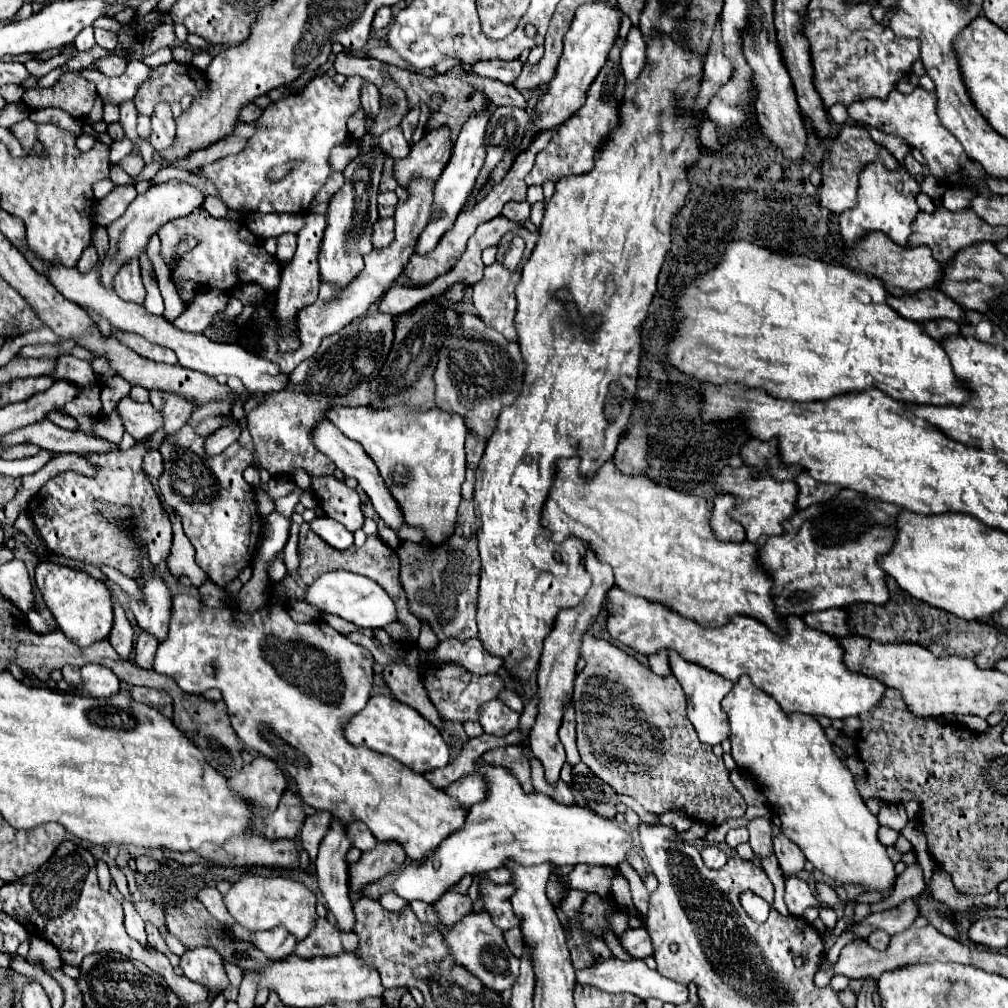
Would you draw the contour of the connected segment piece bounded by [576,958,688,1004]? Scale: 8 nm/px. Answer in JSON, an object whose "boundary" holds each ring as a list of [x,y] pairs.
{"boundary":[[[612,958],[612,960],[606,960],[602,964],[594,964],[590,968],[578,970],[576,978],[578,978],[580,984],[590,984],[590,986],[596,986],[596,988],[612,992],[612,994],[628,992],[628,994],[634,994],[634,996],[638,996],[642,1000],[658,998],[658,1000],[670,1002],[670,1004],[684,1004],[688,1000],[688,988],[684,984],[676,984],[672,980],[666,980],[656,970],[650,970],[642,960],[636,960],[636,958],[632,958],[628,962]]]}

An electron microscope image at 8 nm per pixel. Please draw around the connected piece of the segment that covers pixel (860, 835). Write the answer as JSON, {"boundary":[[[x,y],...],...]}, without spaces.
{"boundary":[[[740,678],[740,680],[734,684],[734,688],[730,690],[730,694],[722,700],[722,706],[724,706],[726,714],[728,714],[730,728],[732,728],[732,734],[730,734],[732,758],[736,760],[738,768],[744,768],[744,770],[748,770],[748,772],[752,772],[752,774],[756,776],[758,788],[760,788],[762,794],[768,798],[772,812],[774,812],[774,814],[780,818],[780,822],[782,822],[782,826],[780,826],[782,832],[784,832],[794,844],[798,844],[798,848],[804,852],[806,860],[812,862],[814,868],[818,868],[820,872],[824,872],[826,876],[830,876],[838,886],[860,886],[860,888],[864,888],[864,892],[886,892],[886,890],[890,890],[890,888],[894,886],[896,872],[894,872],[894,862],[892,862],[892,860],[888,858],[888,854],[886,854],[886,846],[878,840],[878,828],[880,828],[880,824],[878,824],[876,816],[866,808],[864,800],[860,798],[860,794],[858,794],[858,790],[856,790],[856,786],[854,786],[854,776],[850,774],[850,770],[842,764],[842,760],[840,760],[840,758],[836,756],[836,752],[832,750],[832,744],[828,742],[822,726],[810,715],[800,713],[784,714],[784,712],[780,710],[780,706],[778,706],[766,692],[762,692],[760,688],[754,688],[754,684],[752,684],[748,678]]]}

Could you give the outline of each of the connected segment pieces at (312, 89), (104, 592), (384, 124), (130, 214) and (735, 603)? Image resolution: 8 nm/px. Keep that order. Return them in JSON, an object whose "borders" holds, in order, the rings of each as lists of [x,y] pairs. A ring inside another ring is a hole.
{"borders":[[[[318,76],[314,78],[302,92],[292,94],[276,104],[272,104],[270,108],[264,110],[264,114],[258,120],[256,126],[256,134],[250,138],[248,146],[234,156],[224,156],[212,164],[202,166],[202,170],[198,172],[198,176],[204,176],[208,180],[212,180],[212,184],[218,188],[220,192],[220,200],[232,208],[242,212],[244,208],[248,212],[306,212],[310,202],[314,200],[314,196],[320,192],[320,188],[326,184],[328,176],[330,176],[330,150],[338,144],[342,144],[348,138],[348,130],[346,130],[346,120],[360,108],[360,86],[362,86],[364,78],[360,76],[350,76],[346,80],[346,84],[340,88],[332,82],[330,76]],[[288,160],[296,160],[298,166],[296,170],[292,170],[286,178],[278,180],[278,182],[270,182],[266,178],[268,170],[272,166],[284,164]]],[[[42,560],[36,566],[36,586],[44,596],[46,606],[50,608],[60,630],[78,646],[90,646],[108,638],[112,630],[112,602],[110,592],[104,582],[90,578],[80,568],[72,568],[60,562]]],[[[384,76],[384,84],[380,88],[380,104],[382,104],[380,112],[370,116],[372,126],[366,130],[366,134],[372,138],[380,138],[382,132],[400,126],[402,118],[410,110],[406,94],[402,92],[402,88],[398,88],[398,84],[394,84],[390,76]]],[[[176,180],[160,184],[160,186],[152,186],[148,192],[136,196],[132,200],[132,204],[128,206],[128,210],[106,228],[108,230],[108,250],[98,266],[102,286],[112,288],[112,278],[118,272],[120,264],[126,264],[126,260],[132,260],[132,258],[140,258],[140,254],[146,250],[150,236],[156,234],[162,224],[188,216],[194,208],[202,206],[202,202],[204,202],[204,196],[196,188],[192,188],[190,184],[184,184],[184,182],[176,182]]],[[[562,458],[558,462],[556,478],[542,510],[542,526],[552,532],[554,542],[562,542],[570,536],[580,538],[598,556],[598,560],[612,566],[616,586],[650,602],[660,602],[704,628],[722,626],[730,616],[744,614],[766,624],[772,632],[786,634],[782,616],[774,612],[770,598],[772,580],[762,572],[754,556],[758,546],[748,540],[740,544],[716,540],[708,524],[712,506],[706,498],[682,494],[664,484],[652,482],[648,476],[626,476],[614,468],[612,458],[604,462],[592,478],[586,478],[578,472],[578,462],[580,458]]]]}

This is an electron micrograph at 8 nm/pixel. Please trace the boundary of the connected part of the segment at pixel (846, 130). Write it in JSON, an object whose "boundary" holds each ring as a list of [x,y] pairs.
{"boundary":[[[844,124],[840,130],[838,130],[838,136],[836,140],[832,142],[830,150],[828,150],[828,156],[818,164],[820,168],[820,174],[822,174],[822,186],[820,186],[820,192],[818,192],[818,198],[820,198],[820,206],[828,208],[830,212],[836,212],[836,214],[842,214],[844,210],[850,210],[854,204],[856,204],[856,190],[858,190],[858,172],[870,164],[870,162],[880,162],[884,164],[886,168],[898,168],[898,160],[886,150],[882,148],[880,144],[876,144],[862,126],[850,126],[850,124]]]}

